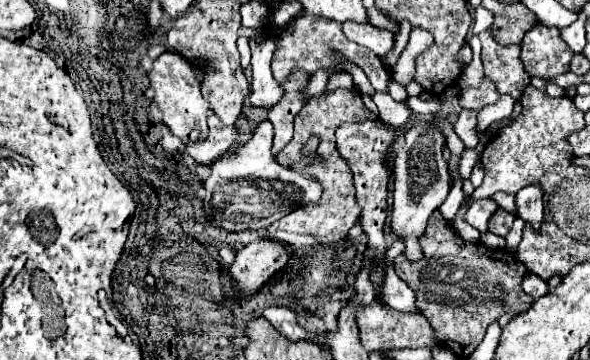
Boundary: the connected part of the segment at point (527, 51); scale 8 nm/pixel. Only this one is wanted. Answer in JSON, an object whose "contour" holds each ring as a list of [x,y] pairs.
{"contour":[[[535,25],[521,43],[521,61],[531,77],[555,79],[569,71],[573,51],[559,37],[559,29]]]}

